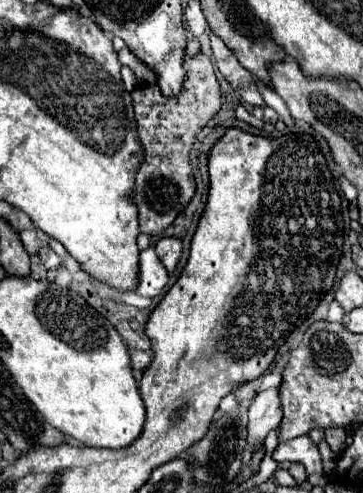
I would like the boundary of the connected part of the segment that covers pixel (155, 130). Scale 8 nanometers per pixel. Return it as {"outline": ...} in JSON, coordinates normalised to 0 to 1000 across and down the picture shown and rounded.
{"outline":[[[554,108],[526,120],[510,116],[515,164],[493,197],[455,201],[433,172],[377,172],[361,189],[372,213],[372,241],[383,262],[383,286],[399,298],[399,327],[377,351],[372,416],[383,420],[383,456],[394,473],[438,477],[455,469],[493,432],[521,416],[537,396],[537,367],[521,331],[521,306],[548,266],[609,221],[609,176],[598,168],[581,124]]]}

